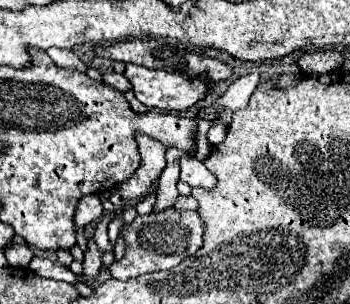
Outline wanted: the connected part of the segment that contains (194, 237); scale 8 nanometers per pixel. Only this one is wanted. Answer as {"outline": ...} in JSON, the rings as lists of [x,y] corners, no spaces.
{"outline":[[[167,208],[163,212],[137,216],[129,226],[121,230],[121,236],[125,240],[125,254],[121,260],[111,262],[107,266],[107,272],[115,280],[127,280],[149,272],[169,270],[181,260],[193,256],[203,246],[203,232],[205,228],[197,212],[179,212],[175,208]]]}

